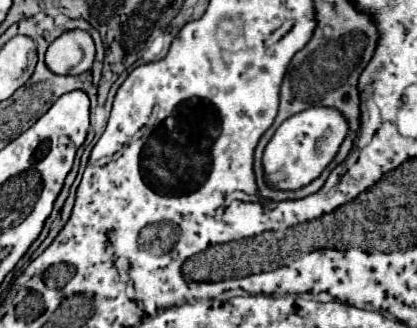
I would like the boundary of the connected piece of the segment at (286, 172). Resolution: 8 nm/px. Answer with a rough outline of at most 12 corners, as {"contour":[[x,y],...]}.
{"contour":[[338,109],[286,119],[264,149],[276,189],[312,183],[334,161]]}

